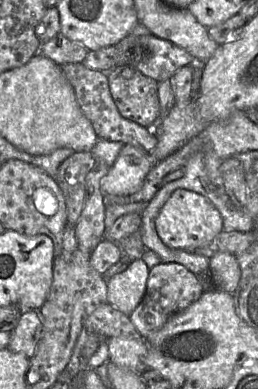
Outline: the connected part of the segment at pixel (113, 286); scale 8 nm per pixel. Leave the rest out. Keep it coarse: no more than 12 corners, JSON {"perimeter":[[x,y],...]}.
{"perimeter":[[142,259],[106,281],[108,303],[129,317],[145,295]]}

